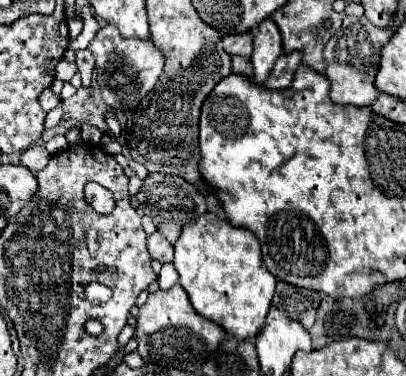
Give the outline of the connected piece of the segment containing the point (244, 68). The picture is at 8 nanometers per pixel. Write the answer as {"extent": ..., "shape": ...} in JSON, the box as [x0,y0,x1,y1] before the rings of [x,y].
{"extent":[232,55,254,79],"shape":[[[234,55],[234,59],[232,59],[232,71],[234,73],[242,73],[242,75],[254,79],[254,71],[250,67],[250,59],[238,59],[238,55]]]}

